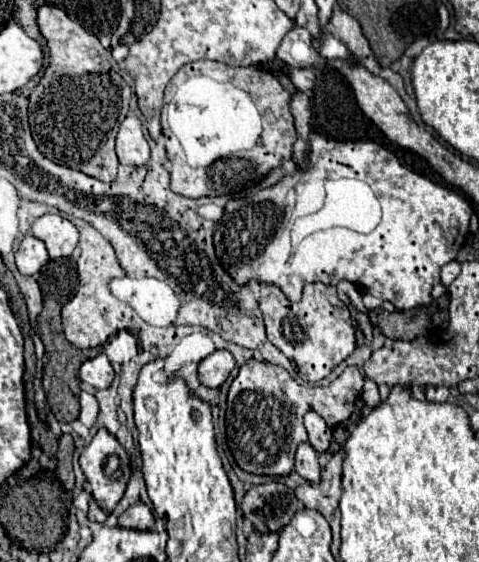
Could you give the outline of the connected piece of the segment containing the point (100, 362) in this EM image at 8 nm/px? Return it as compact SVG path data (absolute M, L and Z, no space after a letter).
M100 353L94 359L88 359L80 367L80 379L84 383L90 383L94 389L108 389L114 381L114 369L104 353Z

